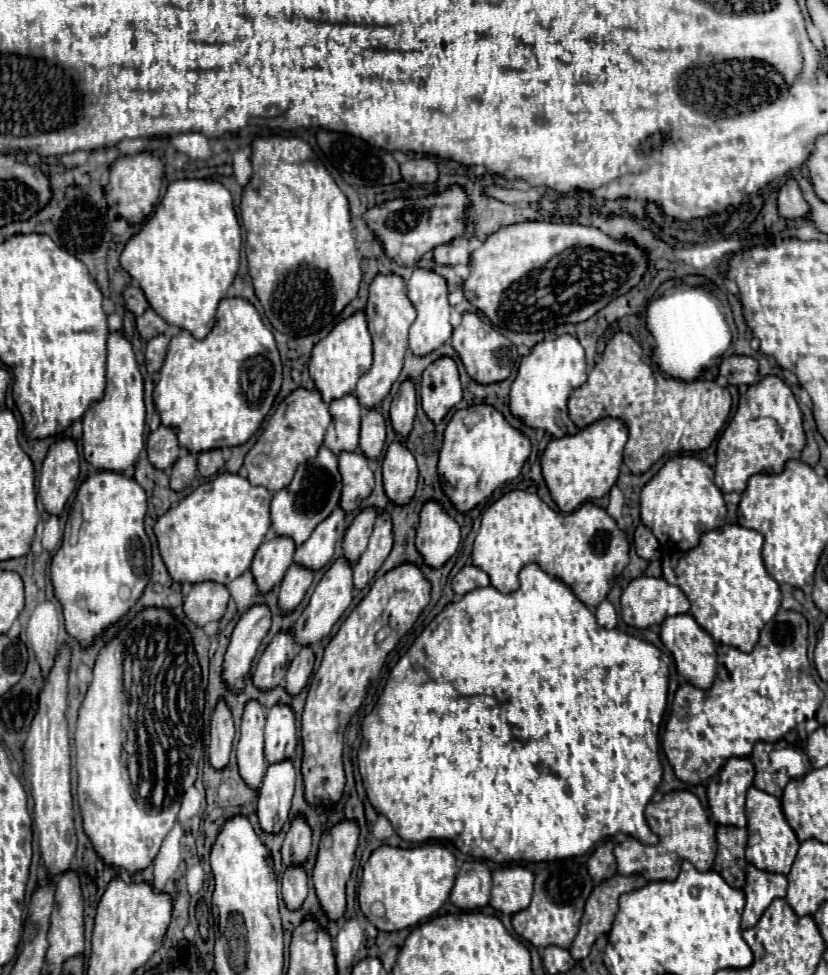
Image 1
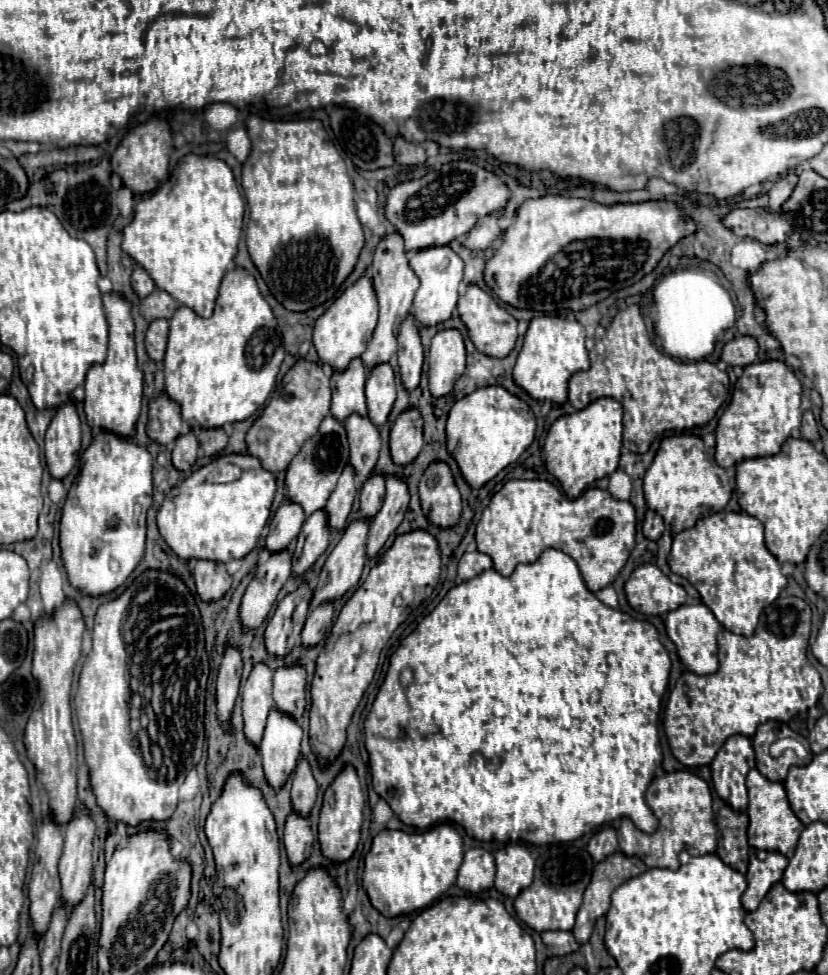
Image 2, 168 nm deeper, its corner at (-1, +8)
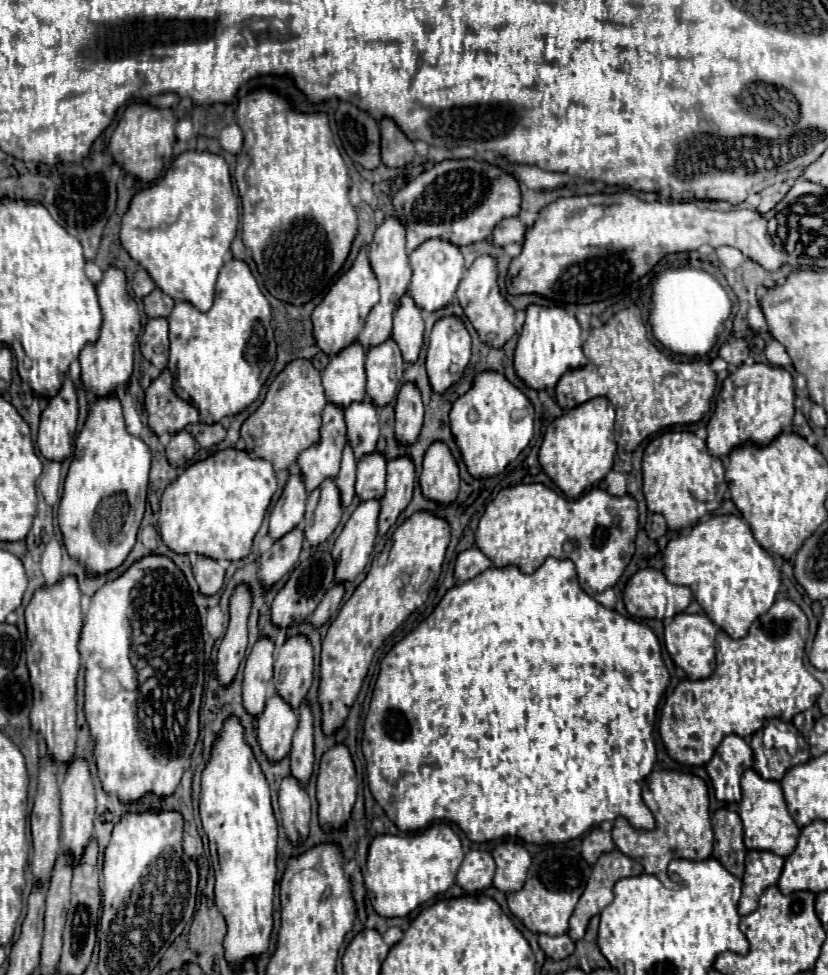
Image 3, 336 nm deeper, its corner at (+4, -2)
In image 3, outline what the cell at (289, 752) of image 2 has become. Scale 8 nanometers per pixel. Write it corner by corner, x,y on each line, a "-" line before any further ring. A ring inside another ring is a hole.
273,694
267,700
265,712
257,718
257,740
269,762
279,762
289,756
297,726
299,718
295,710

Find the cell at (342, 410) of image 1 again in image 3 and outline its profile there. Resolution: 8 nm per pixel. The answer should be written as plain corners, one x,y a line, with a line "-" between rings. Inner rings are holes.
351,344
333,356
323,370
325,396
337,408
347,408
353,402
363,402
365,396
365,350
361,344

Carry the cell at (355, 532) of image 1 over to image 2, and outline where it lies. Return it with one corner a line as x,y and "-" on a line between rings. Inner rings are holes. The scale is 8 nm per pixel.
368,476
360,490
360,512
362,516
374,518
384,500
384,476

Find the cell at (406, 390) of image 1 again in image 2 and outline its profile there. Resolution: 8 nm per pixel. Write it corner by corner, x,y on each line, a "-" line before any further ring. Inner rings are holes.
408,314
408,318
400,326
396,354
398,354
398,370
400,370
404,386
416,388
416,384
420,382
424,350
422,350
420,332
418,332
418,326
416,326
412,314

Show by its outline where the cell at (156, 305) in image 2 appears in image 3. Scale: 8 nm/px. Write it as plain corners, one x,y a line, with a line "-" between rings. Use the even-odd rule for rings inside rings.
155,288
149,296
143,298
143,306
145,306
145,314
149,318
167,318
173,310
173,298
169,298
167,294
163,294
159,288

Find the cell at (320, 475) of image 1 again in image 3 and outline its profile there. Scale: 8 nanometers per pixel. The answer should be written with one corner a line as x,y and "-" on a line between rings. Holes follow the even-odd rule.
327,404
323,410
321,438
311,448
303,450
297,458
299,474
305,482
307,492
319,488
319,484
327,478
335,478
339,474
341,452
347,444
345,438
345,420
343,410

